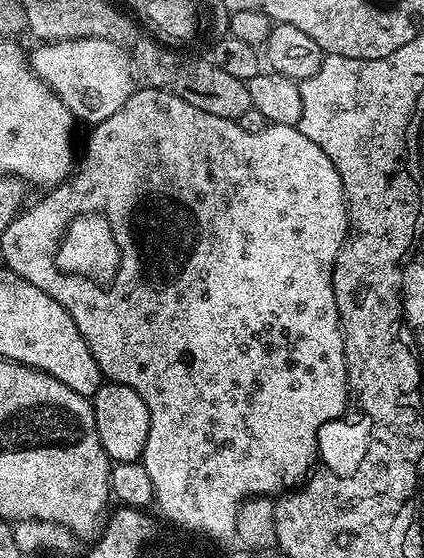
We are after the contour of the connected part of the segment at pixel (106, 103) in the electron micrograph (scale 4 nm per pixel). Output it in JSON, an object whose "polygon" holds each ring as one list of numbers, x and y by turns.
{"polygon":[[68,36,64,42,39,44,35,51,30,51,29,57,36,74,80,123,94,124,113,116,137,89,132,55,117,42]]}

